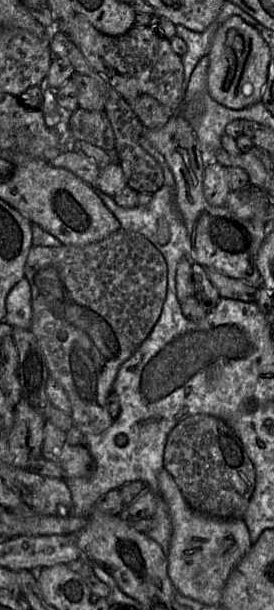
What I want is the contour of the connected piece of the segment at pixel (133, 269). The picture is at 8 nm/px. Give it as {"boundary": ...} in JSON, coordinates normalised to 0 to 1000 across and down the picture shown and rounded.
{"boundary":[[[438,374],[423,380],[372,392],[307,403],[219,402],[215,405],[117,403],[88,436],[88,456],[113,474],[117,521],[109,543],[161,582],[179,618],[193,620],[241,643],[255,664],[263,700],[285,703],[310,716],[365,713],[412,693],[387,670],[387,657],[409,644],[412,628],[442,598],[471,589],[544,551],[577,526],[609,480],[609,434],[588,413],[522,385]]]}

